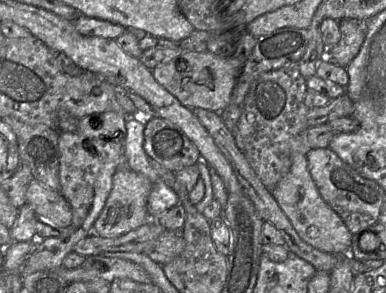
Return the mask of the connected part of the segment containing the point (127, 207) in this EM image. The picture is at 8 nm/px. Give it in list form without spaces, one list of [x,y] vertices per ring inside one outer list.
[[[127,165],[119,167],[113,175],[112,189],[106,203],[94,222],[92,234],[118,237],[145,224],[150,219],[147,202],[151,189],[152,182],[145,175],[133,171]]]

